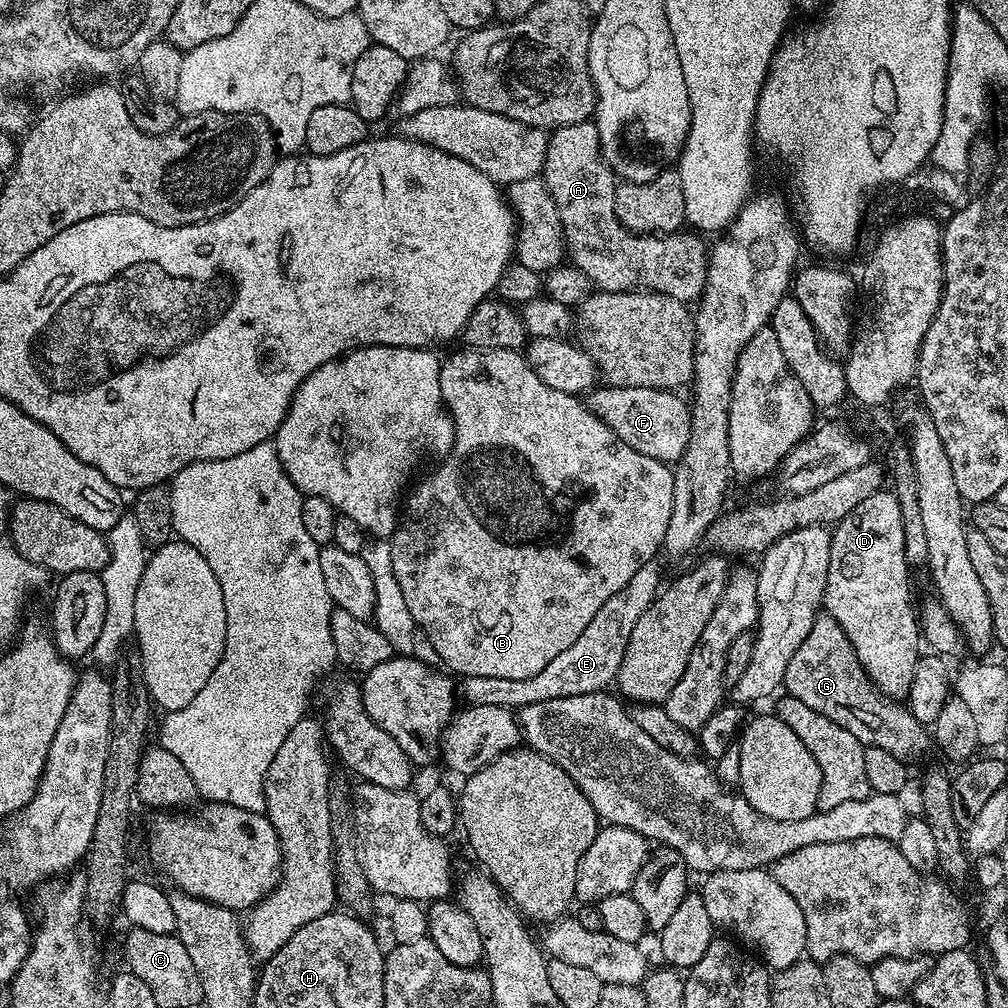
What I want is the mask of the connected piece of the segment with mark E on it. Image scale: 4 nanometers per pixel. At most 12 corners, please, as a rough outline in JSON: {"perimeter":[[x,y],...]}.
{"perimeter":[[642,565],[533,678],[470,676],[469,705],[605,691],[661,584]]}

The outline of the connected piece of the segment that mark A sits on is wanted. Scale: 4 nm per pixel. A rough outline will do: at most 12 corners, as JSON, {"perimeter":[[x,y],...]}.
{"perimeter":[[595,123],[547,137],[571,263],[601,292],[698,301],[709,249],[633,234]]}

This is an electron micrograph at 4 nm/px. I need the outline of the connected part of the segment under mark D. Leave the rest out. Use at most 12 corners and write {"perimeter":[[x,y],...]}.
{"perimeter":[[892,490],[832,532],[823,607],[877,690],[922,655]]}

